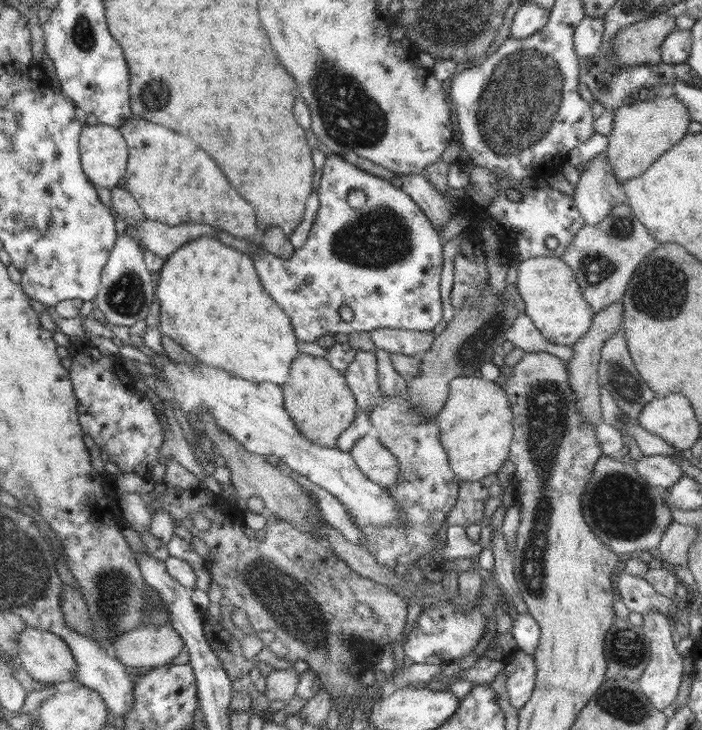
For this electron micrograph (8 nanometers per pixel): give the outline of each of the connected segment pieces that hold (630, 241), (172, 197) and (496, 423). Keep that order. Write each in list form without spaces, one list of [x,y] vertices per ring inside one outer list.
[[[625,203],[612,208],[598,224],[585,224],[560,257],[572,269],[580,292],[597,313],[622,298],[638,265],[657,248],[658,241]]]
[[[134,116],[121,124],[119,130],[128,146],[127,167],[123,176],[126,180],[124,189],[136,199],[147,219],[157,220],[170,226],[182,223],[207,224],[215,229],[227,231],[234,238],[248,241],[258,239],[258,224],[250,204],[230,188],[228,180],[214,164],[214,160],[204,150],[200,150],[190,138],[174,130],[168,130],[160,124],[152,124],[148,120]]]
[[[459,376],[449,382],[449,395],[435,416],[440,429],[440,442],[447,452],[452,472],[459,482],[478,482],[485,476],[496,474],[497,470],[509,458],[509,448],[513,437],[513,412],[506,391],[497,382],[486,380],[482,376]]]

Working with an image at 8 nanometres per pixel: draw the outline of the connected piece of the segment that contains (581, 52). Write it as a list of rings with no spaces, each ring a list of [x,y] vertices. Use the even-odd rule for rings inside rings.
[[[585,17],[576,26],[573,37],[574,48],[579,58],[596,58],[603,42],[604,22],[602,19]]]

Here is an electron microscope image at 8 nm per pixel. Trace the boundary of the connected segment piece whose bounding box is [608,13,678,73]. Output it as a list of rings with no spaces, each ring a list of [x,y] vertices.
[[[667,13],[622,28],[612,38],[615,55],[608,60],[613,64],[612,73],[617,69],[661,63],[662,42],[676,29],[676,18]]]

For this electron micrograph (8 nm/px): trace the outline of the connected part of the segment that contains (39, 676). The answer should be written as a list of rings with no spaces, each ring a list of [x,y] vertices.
[[[26,626],[17,638],[18,660],[39,682],[68,682],[77,674],[77,664],[69,646],[56,634]]]

